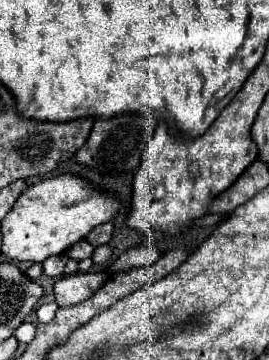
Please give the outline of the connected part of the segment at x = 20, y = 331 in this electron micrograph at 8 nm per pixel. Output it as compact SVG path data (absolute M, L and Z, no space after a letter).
M22 322L18 328L16 328L16 338L18 338L18 342L24 342L24 344L30 344L32 342L32 334L34 334L34 330L36 330L36 326L32 324L32 322Z

